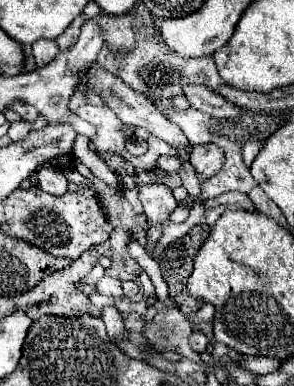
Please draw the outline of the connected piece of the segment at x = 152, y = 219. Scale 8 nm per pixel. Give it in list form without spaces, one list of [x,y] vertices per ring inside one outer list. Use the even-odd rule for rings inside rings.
[[[160,182],[148,184],[140,188],[140,200],[144,206],[144,214],[148,218],[148,242],[146,242],[146,250],[150,254],[156,252],[156,244],[162,236],[162,226],[168,220],[168,216],[176,210],[176,198],[172,194],[170,188],[166,188]]]

